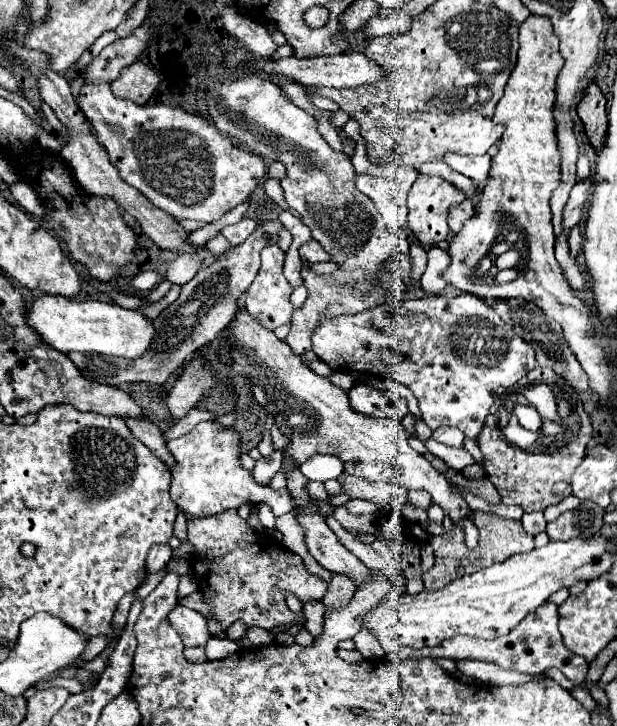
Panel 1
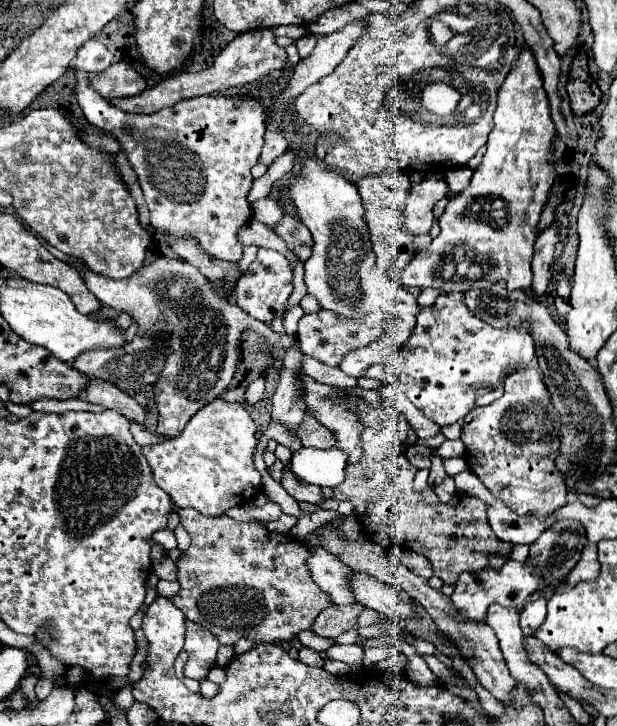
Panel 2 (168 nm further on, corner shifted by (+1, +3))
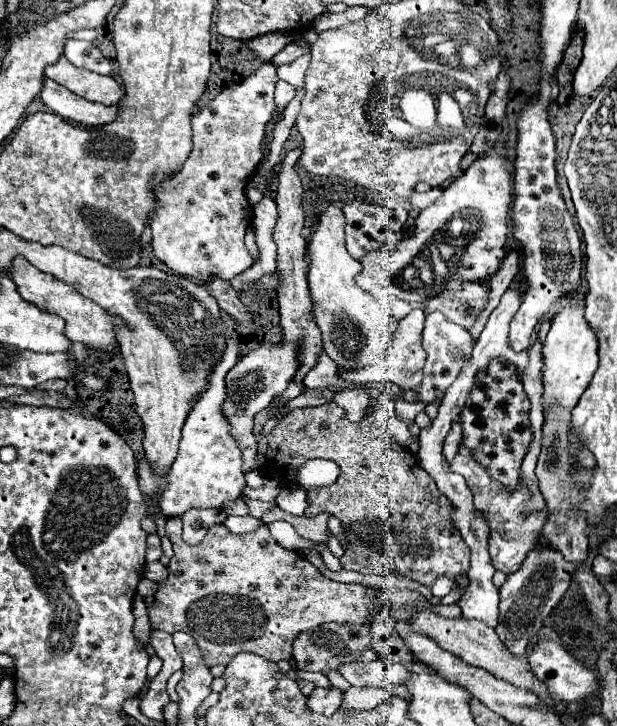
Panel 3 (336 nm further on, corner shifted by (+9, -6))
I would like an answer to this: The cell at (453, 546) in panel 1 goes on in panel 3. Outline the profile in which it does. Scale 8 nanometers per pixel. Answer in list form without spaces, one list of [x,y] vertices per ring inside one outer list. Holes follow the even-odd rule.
[[[335,403],[293,409],[269,435],[261,435],[259,455],[265,459],[261,473],[283,483],[295,483],[295,467],[301,467],[309,459],[331,459],[339,465],[341,475],[333,487],[307,489],[309,505],[305,509],[305,517],[315,517],[319,513],[339,517],[347,537],[347,549],[339,557],[343,569],[367,575],[383,575],[387,569],[395,569],[423,585],[433,585],[433,581],[439,577],[455,579],[459,573],[467,573],[469,547],[451,523],[451,505],[447,497],[441,495],[431,477],[423,469],[419,469],[417,459],[411,451],[401,447],[393,437],[381,437],[383,429],[375,427],[371,417],[376,408],[377,403],[368,409],[365,419],[361,419],[359,423],[349,423],[345,411]]]

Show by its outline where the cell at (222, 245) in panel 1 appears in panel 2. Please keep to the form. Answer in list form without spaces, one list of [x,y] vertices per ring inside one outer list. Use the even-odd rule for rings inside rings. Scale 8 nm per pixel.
[[[251,220],[247,226],[243,226],[243,228],[239,230],[238,239],[243,246],[255,244],[255,246],[265,246],[265,248],[273,248],[273,250],[281,252],[281,254],[289,260],[289,266],[291,266],[291,268],[299,262],[297,254],[291,252],[291,250],[287,248],[287,244],[285,244],[273,230],[269,230],[269,228],[267,228],[265,224],[261,224],[261,222]]]

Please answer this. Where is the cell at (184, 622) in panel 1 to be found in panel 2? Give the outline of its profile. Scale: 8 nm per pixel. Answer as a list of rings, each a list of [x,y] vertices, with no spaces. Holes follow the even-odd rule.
[[[187,620],[187,636],[185,636],[185,650],[189,652],[189,662],[185,666],[185,676],[203,680],[209,668],[215,664],[215,654],[219,648],[219,640],[209,632],[203,630],[197,622]]]

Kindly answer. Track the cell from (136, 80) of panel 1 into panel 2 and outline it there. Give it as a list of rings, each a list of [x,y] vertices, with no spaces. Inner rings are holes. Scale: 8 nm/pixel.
[[[115,62],[105,72],[89,76],[89,80],[103,98],[127,98],[147,88],[147,80],[129,62]]]

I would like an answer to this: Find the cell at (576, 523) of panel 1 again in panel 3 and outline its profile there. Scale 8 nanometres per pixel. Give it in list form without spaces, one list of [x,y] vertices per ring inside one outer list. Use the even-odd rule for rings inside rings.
[[[545,547],[543,551],[529,551],[527,559],[519,567],[519,571],[511,573],[503,587],[499,589],[499,625],[495,627],[495,633],[499,635],[499,641],[515,655],[521,657],[527,649],[527,645],[537,637],[543,621],[553,613],[557,603],[563,599],[567,587],[571,585],[573,573],[569,569],[571,565],[563,559],[561,553]]]

